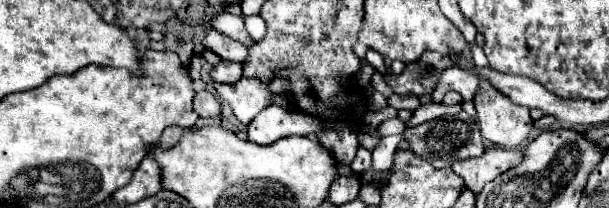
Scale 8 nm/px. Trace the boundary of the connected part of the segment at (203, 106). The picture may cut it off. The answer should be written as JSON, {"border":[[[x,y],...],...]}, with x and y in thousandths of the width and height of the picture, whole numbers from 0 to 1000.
{"border":[[[328,433],[319,462],[319,529],[328,567],[358,567],[361,529],[365,529],[365,500],[348,442]]]}

